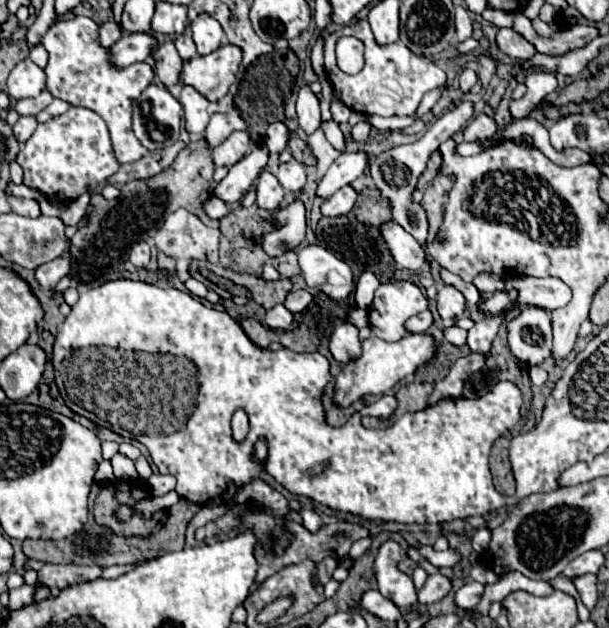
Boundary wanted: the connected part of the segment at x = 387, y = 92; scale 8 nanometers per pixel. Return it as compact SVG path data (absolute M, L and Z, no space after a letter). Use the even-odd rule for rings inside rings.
M355 21L325 37L325 75L333 85L335 97L339 97L349 109L363 115L381 115L381 117L415 115L423 95L429 93L431 89L445 87L447 81L447 75L439 65L435 65L427 57L414 54L401 42L379 45L367 21ZM343 35L353 35L365 45L365 67L357 75L347 75L337 67L335 41Z

